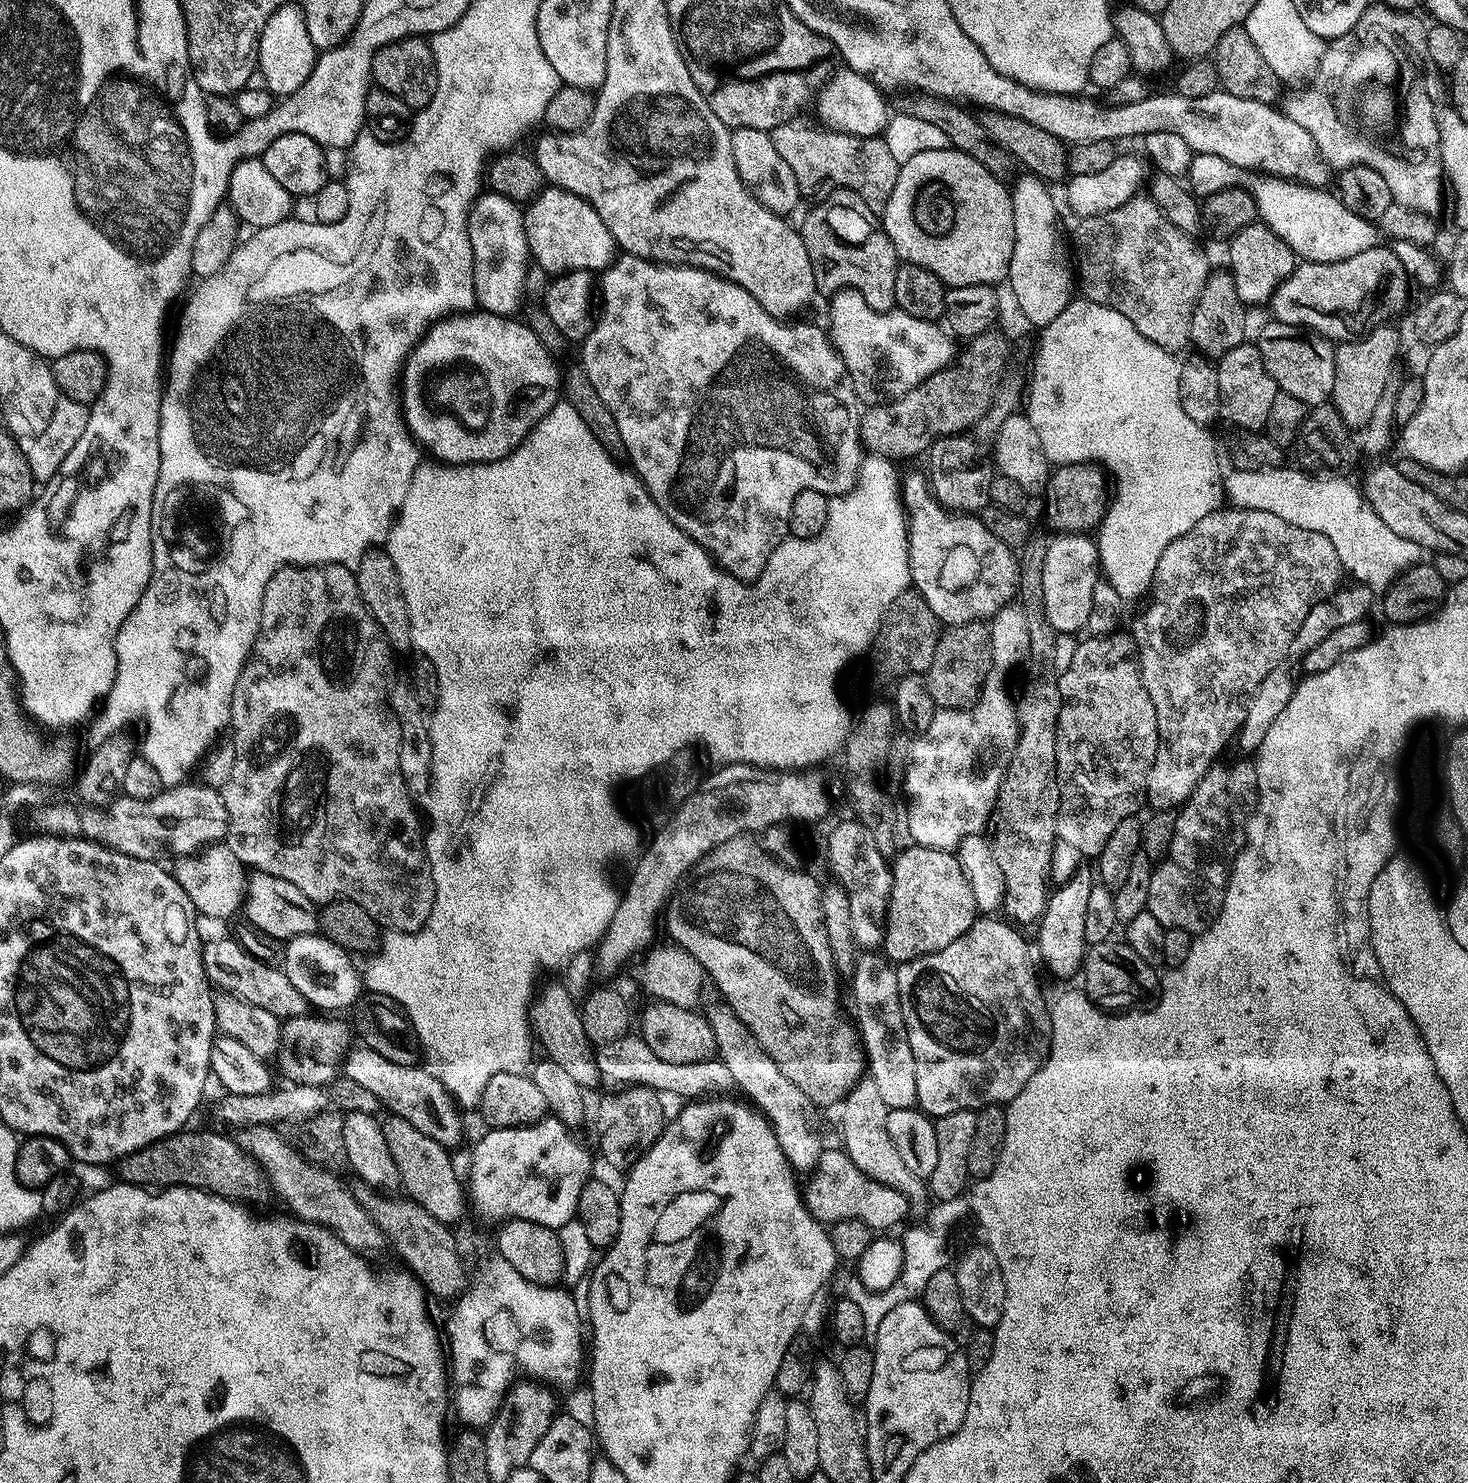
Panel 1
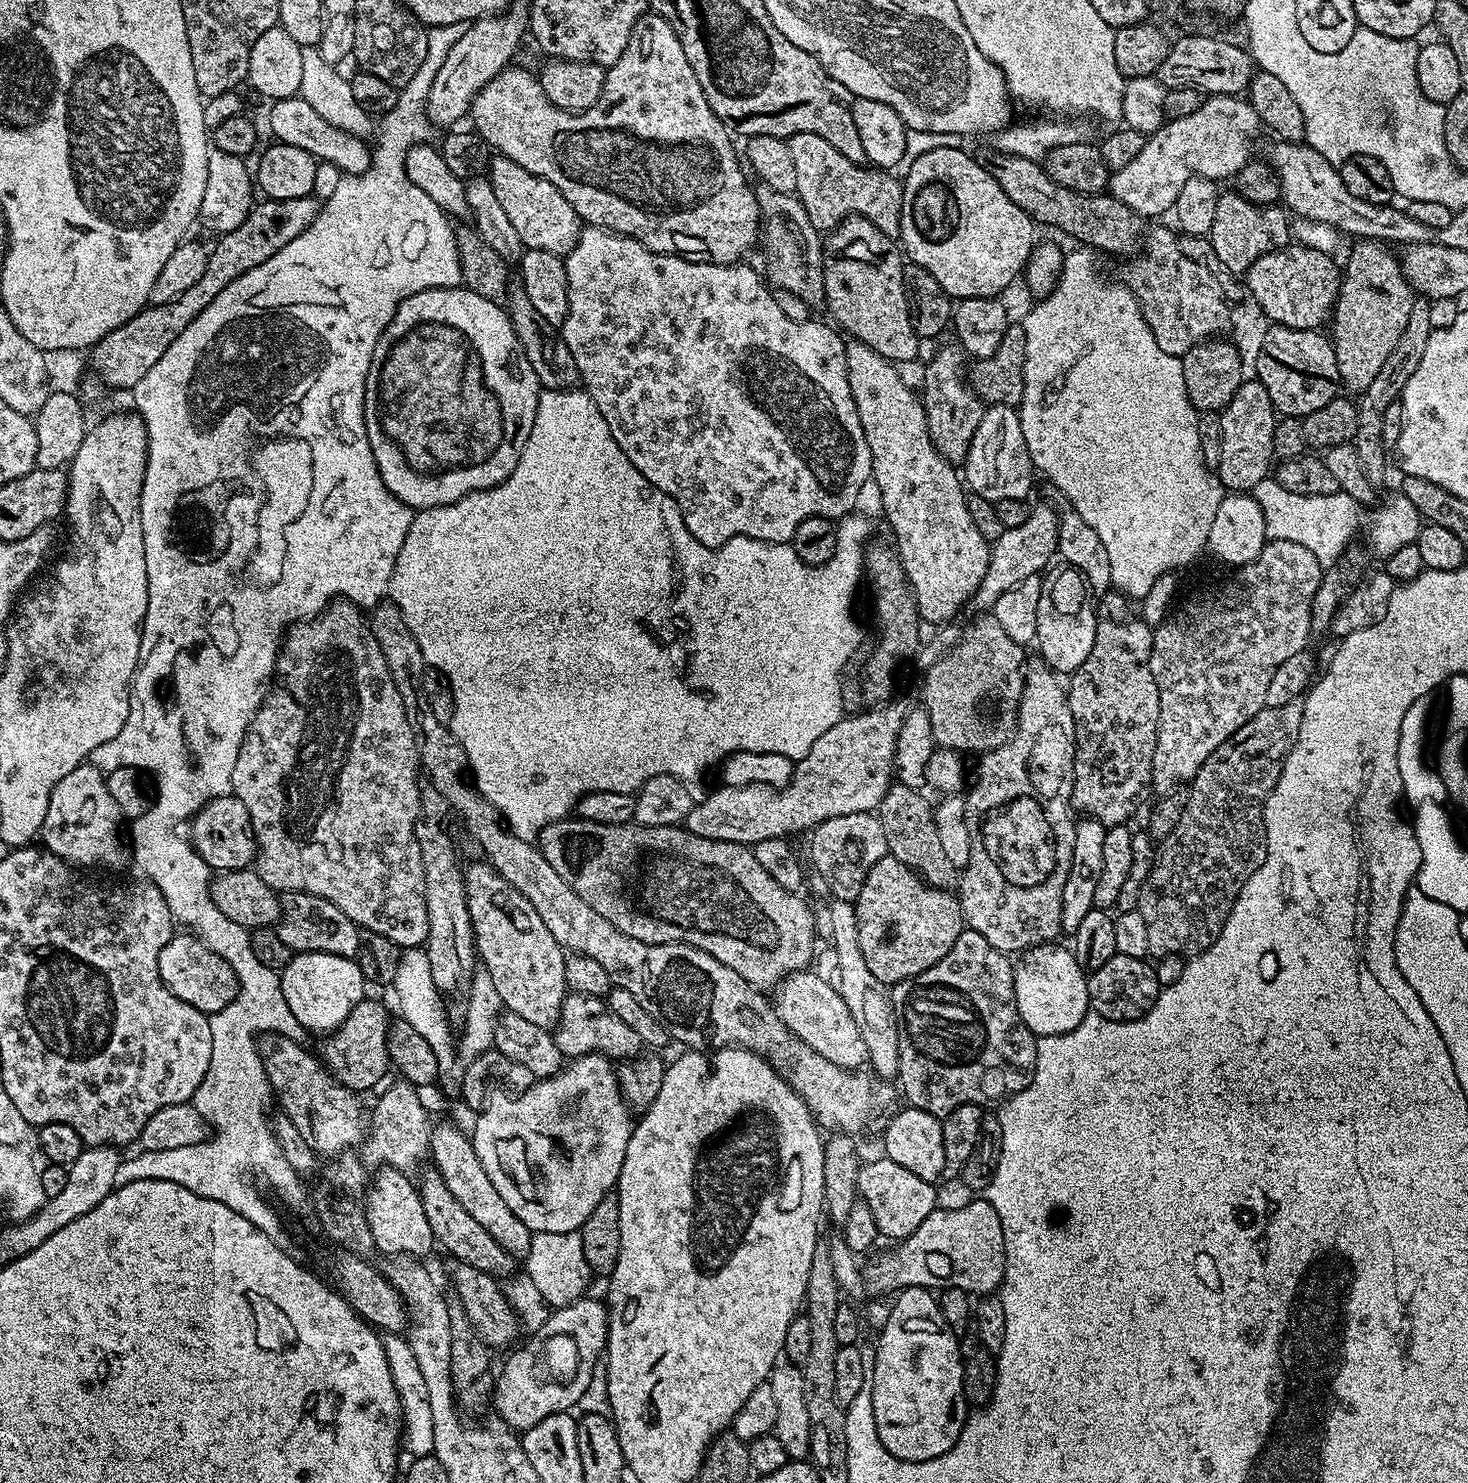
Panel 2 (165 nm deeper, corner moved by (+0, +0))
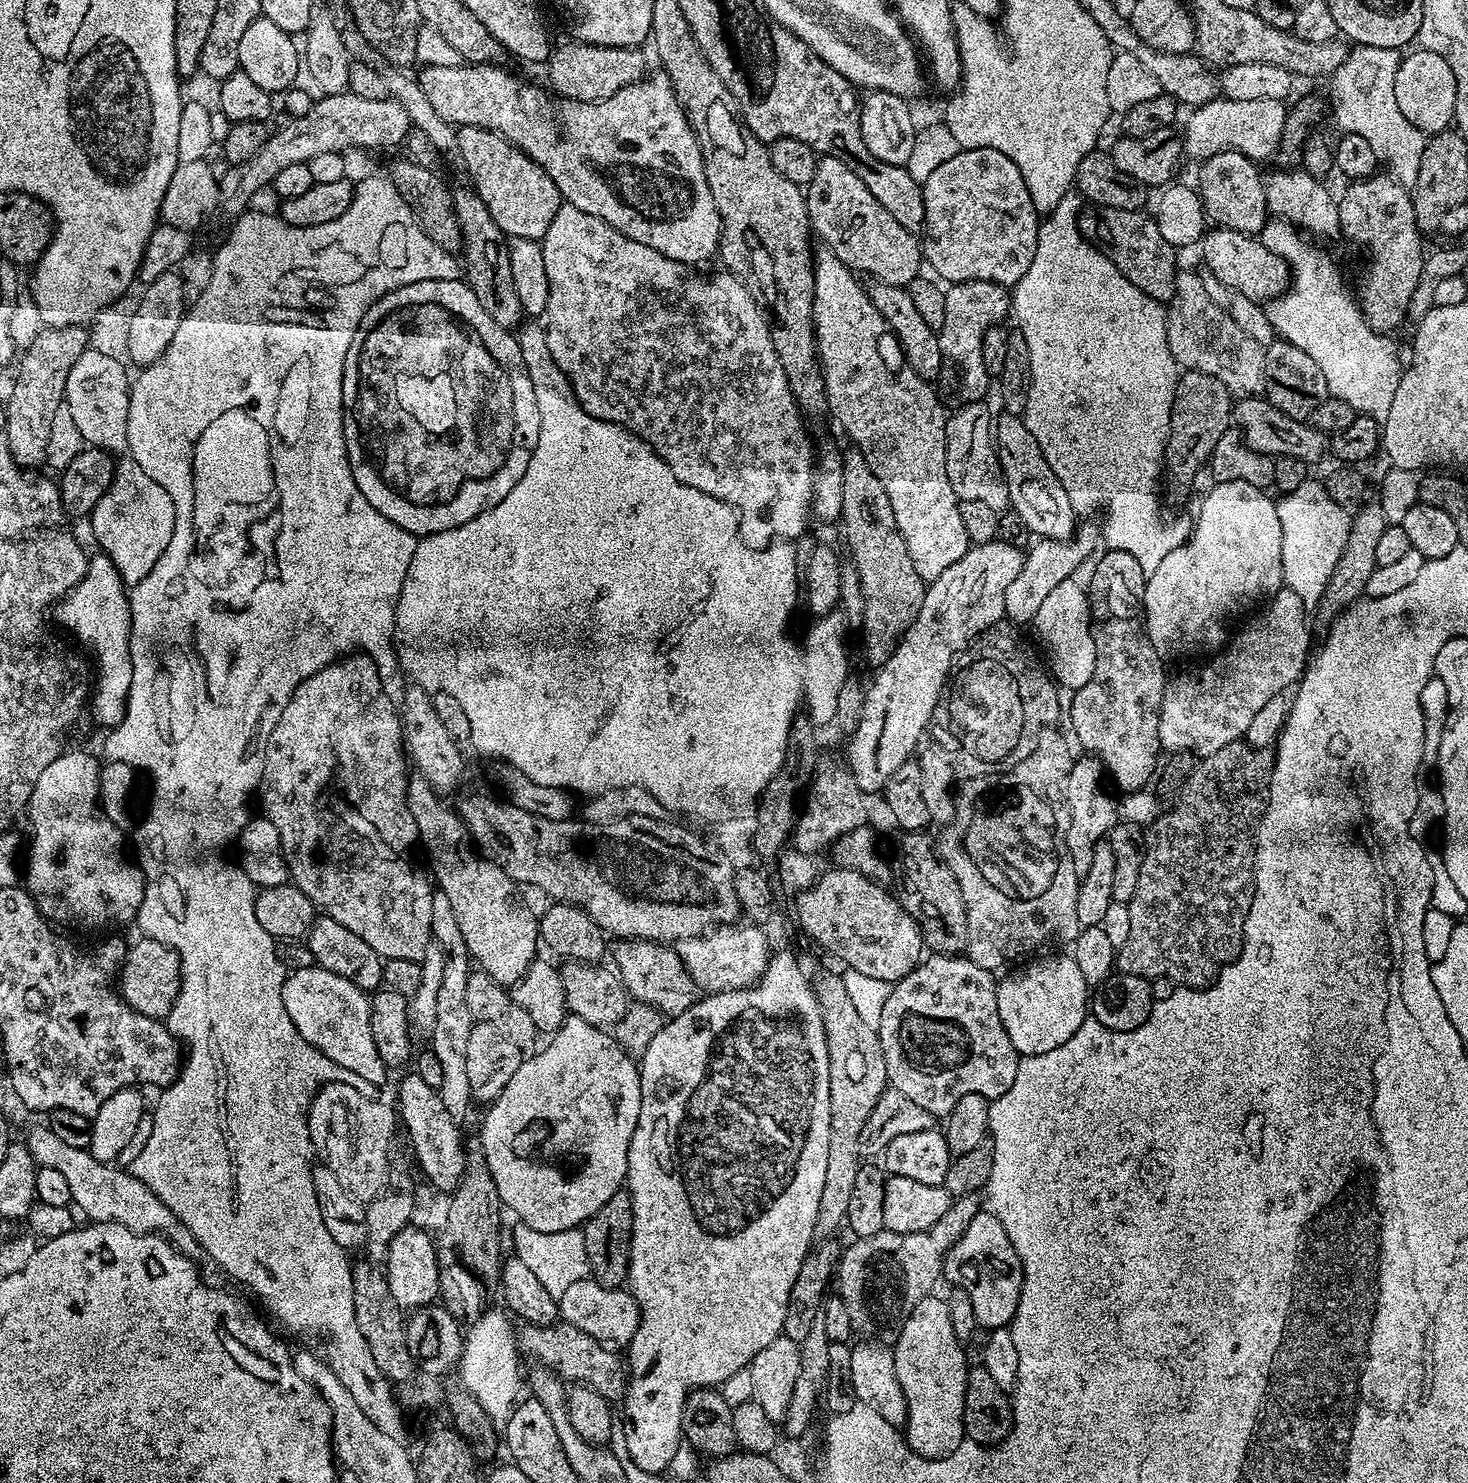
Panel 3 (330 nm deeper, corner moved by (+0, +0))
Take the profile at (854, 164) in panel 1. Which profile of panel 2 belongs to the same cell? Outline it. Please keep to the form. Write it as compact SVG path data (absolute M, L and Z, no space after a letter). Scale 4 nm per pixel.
M794 134L787 137L790 146L790 155L794 161L798 186L795 195L802 202L810 222L816 227L817 232L827 234L848 216L865 216L882 234L896 238L900 235L902 226L902 194L904 193L903 183L891 171L881 170L875 166L855 164L846 158L846 154L838 154L826 138L818 138L818 134Z

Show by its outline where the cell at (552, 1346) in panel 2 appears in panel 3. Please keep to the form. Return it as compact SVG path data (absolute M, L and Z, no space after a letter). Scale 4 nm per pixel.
M591 1278L571 1283L558 1299L558 1303L559 1319L563 1323L578 1326L578 1330L583 1330L584 1333L590 1334L590 1338L613 1350L627 1349L640 1325L640 1308L631 1292L623 1287L607 1288Z

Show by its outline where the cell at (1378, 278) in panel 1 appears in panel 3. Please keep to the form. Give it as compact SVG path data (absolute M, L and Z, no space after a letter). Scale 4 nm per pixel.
M1213 227L1202 241L1204 248L1203 267L1218 278L1230 290L1246 294L1257 302L1271 302L1288 291L1294 272L1288 261L1272 251L1263 239L1247 232L1235 232L1229 228Z

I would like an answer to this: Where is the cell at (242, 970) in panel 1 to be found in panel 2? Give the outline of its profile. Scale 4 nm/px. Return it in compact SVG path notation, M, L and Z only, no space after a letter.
M173 935L172 940L162 946L162 954L158 956L158 974L162 982L175 996L182 998L182 1002L202 1013L211 1014L222 1010L237 994L236 971L218 954L214 954L214 950L205 946L199 936L183 935Z

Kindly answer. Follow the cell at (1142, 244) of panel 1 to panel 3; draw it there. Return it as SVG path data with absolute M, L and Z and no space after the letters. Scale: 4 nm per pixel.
M1177 271L1176 289L1166 308L1166 319L1166 342L1181 369L1210 374L1221 380L1231 392L1244 398L1252 398L1265 391L1265 345L1242 334L1234 318L1214 306L1210 294L1206 294L1206 286L1202 286L1202 278L1195 271Z

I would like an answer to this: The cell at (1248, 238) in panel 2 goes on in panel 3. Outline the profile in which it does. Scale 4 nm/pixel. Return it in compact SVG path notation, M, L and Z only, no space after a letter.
M1241 152L1216 154L1199 165L1198 191L1204 203L1204 215L1213 225L1235 232L1260 234L1270 220L1268 199L1264 189L1265 177L1260 176L1257 161L1246 158Z

